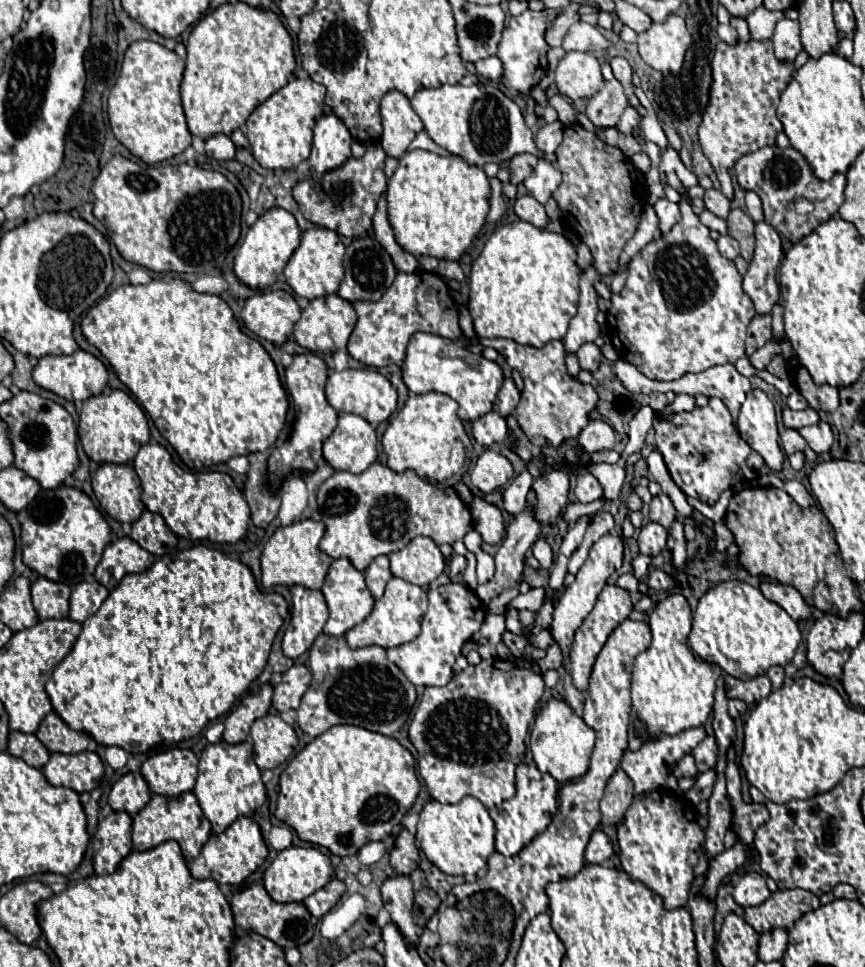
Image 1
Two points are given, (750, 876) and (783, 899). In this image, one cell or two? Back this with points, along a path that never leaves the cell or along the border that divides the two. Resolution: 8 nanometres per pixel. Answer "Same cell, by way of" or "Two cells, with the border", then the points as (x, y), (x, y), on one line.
Two cells, with the border (741, 910), (747, 907), (759, 906), (761, 903), (764, 903), (771, 896), (772, 893)

